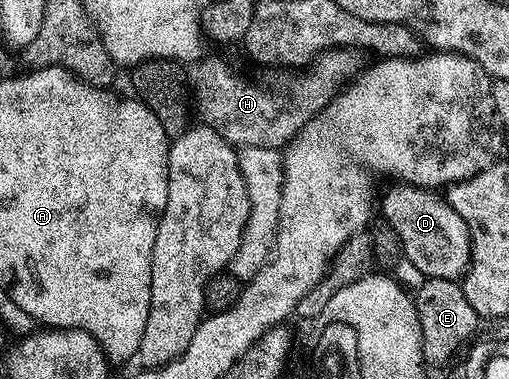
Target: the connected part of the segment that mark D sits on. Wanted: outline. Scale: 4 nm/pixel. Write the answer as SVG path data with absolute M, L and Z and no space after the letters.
M410 184L392 186L395 187L383 198L381 218L401 236L404 259L411 261L412 268L420 270L424 279L462 279L471 266L471 233L465 220L434 189Z

